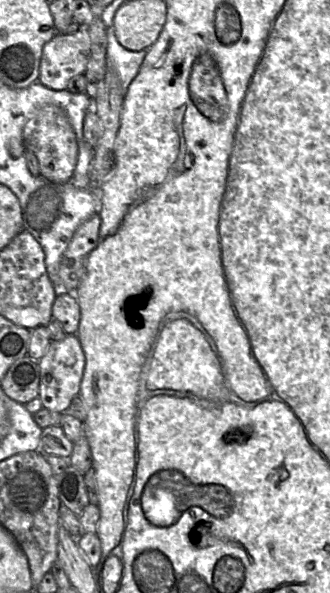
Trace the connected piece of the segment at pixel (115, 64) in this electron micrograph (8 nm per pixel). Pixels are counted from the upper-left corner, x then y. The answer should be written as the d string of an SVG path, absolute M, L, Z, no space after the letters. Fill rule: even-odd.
M107 29L106 67L116 70L124 96L138 74L145 55L146 51L133 52L123 48L116 40L113 30Z

